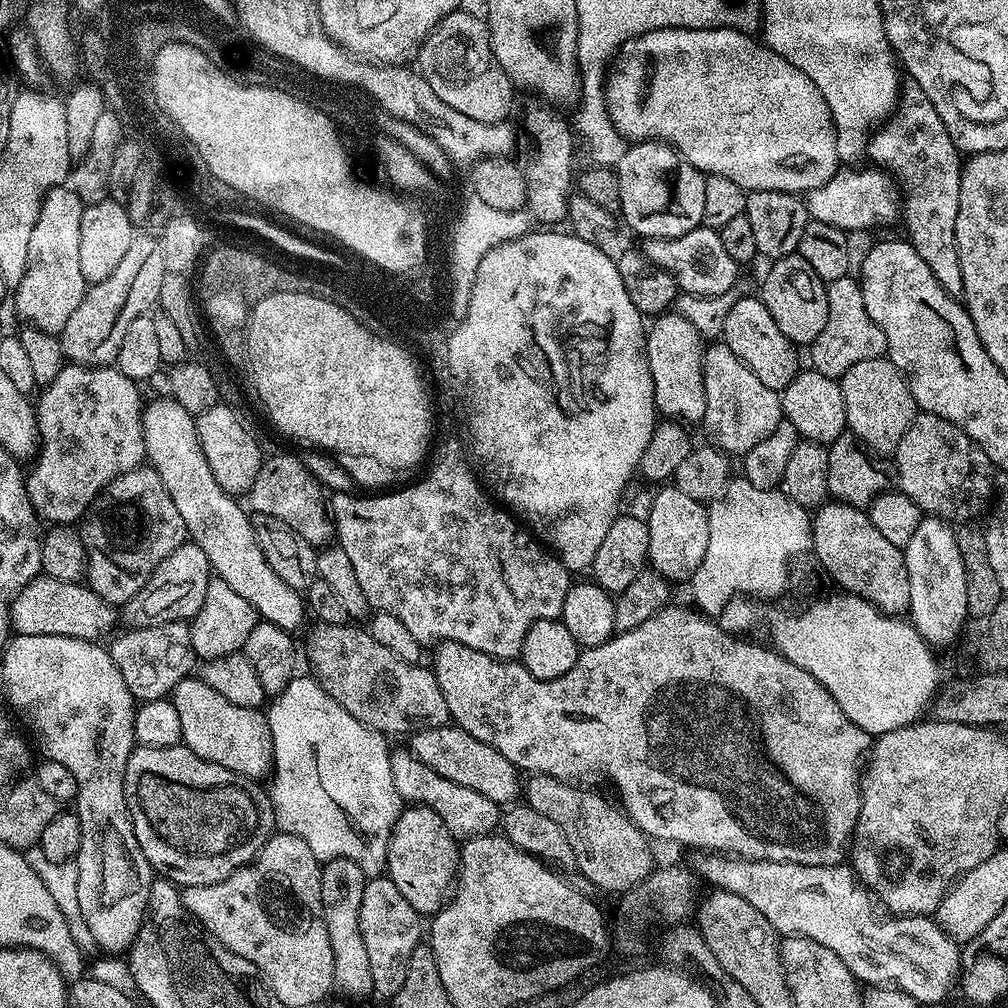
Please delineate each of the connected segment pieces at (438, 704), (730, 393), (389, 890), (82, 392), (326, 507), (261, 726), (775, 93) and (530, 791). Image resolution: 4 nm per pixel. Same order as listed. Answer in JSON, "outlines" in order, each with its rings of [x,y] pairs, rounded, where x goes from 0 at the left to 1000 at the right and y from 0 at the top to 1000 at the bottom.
{"outlines":[[[[318,619],[313,620],[313,624],[306,631],[306,640],[300,643],[300,647],[306,650],[306,659],[309,670],[343,704],[343,708],[351,708],[355,716],[363,721],[370,722],[372,726],[388,728],[388,726],[418,726],[421,722],[439,722],[445,717],[442,692],[438,692],[438,685],[433,676],[433,669],[428,662],[417,659],[404,659],[399,657],[383,641],[371,637],[371,633],[357,621],[344,619]]],[[[706,339],[698,347],[698,386],[700,387],[700,411],[696,418],[706,432],[705,439],[719,450],[730,454],[748,446],[768,423],[772,423],[778,412],[774,402],[774,390],[764,387],[748,372],[748,367],[740,363],[716,339]]],[[[378,867],[362,876],[359,883],[359,903],[355,903],[355,923],[359,923],[359,936],[363,938],[363,950],[367,954],[369,983],[374,989],[377,987],[388,990],[395,986],[395,982],[399,982],[399,974],[403,974],[403,958],[407,958],[407,946],[411,946],[411,942],[419,935],[417,916],[417,906],[411,903],[411,899],[407,899],[407,895],[403,895],[403,891],[399,891],[395,879],[391,879],[384,868]]],[[[64,360],[63,366],[58,371],[58,375],[54,375],[54,379],[50,379],[39,390],[40,398],[35,398],[36,418],[38,419],[38,427],[40,428],[40,446],[38,453],[35,455],[36,462],[27,469],[26,479],[28,481],[28,493],[33,502],[36,503],[37,513],[48,515],[52,520],[74,521],[76,517],[86,508],[88,501],[100,491],[104,481],[122,468],[127,468],[130,464],[138,464],[144,459],[143,450],[143,420],[141,418],[141,396],[139,397],[139,389],[136,378],[125,375],[125,371],[121,371],[113,363],[104,363],[101,365],[87,365],[83,361]]],[[[297,451],[270,452],[267,456],[265,453],[258,461],[256,474],[252,474],[252,482],[246,488],[244,496],[245,499],[250,499],[248,502],[250,508],[268,510],[268,514],[276,514],[276,518],[284,518],[284,522],[288,522],[292,530],[300,530],[300,534],[304,534],[304,538],[308,538],[311,542],[325,542],[330,539],[331,517],[327,511],[327,500],[323,495],[322,485],[312,474],[312,470],[304,466]]],[[[196,673],[177,677],[169,693],[173,704],[177,704],[177,712],[181,712],[181,737],[196,748],[196,752],[224,760],[224,764],[232,764],[255,776],[271,765],[270,729],[266,711],[259,703],[232,700],[232,696],[224,696],[216,685],[208,685],[208,681]]],[[[654,28],[622,40],[615,45],[615,51],[605,61],[605,66],[599,76],[599,100],[605,113],[605,121],[609,121],[613,133],[619,136],[620,140],[653,139],[657,143],[664,143],[675,152],[676,157],[685,161],[693,171],[702,175],[724,177],[724,181],[732,181],[732,185],[736,185],[742,190],[772,188],[800,192],[823,181],[833,163],[831,149],[827,149],[829,126],[825,120],[825,110],[823,105],[819,105],[819,97],[812,93],[812,85],[808,85],[808,81],[804,81],[804,77],[800,77],[800,73],[796,73],[792,65],[784,65],[780,58],[776,58],[749,35],[727,28]]],[[[528,768],[519,779],[518,790],[526,801],[534,804],[534,808],[542,808],[542,812],[558,822],[558,827],[562,827],[569,843],[570,864],[589,875],[596,886],[618,887],[632,881],[649,864],[648,838],[644,830],[610,797],[607,799],[601,791],[569,779],[552,770]]]]}

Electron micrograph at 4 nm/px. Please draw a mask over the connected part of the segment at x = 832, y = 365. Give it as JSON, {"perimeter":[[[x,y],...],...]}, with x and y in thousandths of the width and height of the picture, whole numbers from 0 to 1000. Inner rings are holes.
{"perimeter":[[[842,272],[830,278],[820,279],[821,311],[819,324],[815,331],[804,342],[806,349],[805,364],[812,371],[819,371],[825,377],[832,377],[851,359],[863,359],[863,355],[877,353],[881,347],[879,331],[875,331],[873,324],[863,315],[859,308],[859,299],[855,297],[852,277]]]}

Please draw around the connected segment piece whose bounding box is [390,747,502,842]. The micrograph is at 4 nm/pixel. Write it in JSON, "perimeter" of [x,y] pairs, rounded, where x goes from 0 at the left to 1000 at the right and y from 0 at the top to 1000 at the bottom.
{"perimeter":[[[404,741],[389,746],[387,764],[391,768],[391,780],[395,784],[398,795],[409,800],[431,804],[438,812],[442,823],[446,823],[446,827],[451,829],[453,834],[486,829],[497,820],[497,799],[486,796],[486,792],[478,792],[478,788],[470,784],[462,784],[462,780],[454,780],[446,776],[446,772],[438,772],[431,768],[431,764],[427,764],[427,760],[413,753]]]}

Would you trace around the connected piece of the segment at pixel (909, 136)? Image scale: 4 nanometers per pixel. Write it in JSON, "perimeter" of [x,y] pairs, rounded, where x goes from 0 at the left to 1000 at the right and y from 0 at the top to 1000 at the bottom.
{"perimeter":[[[903,77],[898,78],[896,80],[895,86],[891,92],[889,106],[885,108],[880,118],[878,118],[876,122],[874,122],[872,126],[870,126],[868,130],[864,132],[863,138],[861,140],[861,149],[860,149],[859,155],[862,160],[865,158],[866,161],[869,162],[866,164],[868,164],[870,168],[876,169],[878,172],[880,172],[882,176],[884,176],[884,178],[887,180],[888,186],[891,188],[891,190],[892,190],[891,186],[893,186],[893,190],[895,193],[897,193],[897,202],[895,198],[895,214],[897,210],[897,222],[899,225],[901,225],[901,231],[899,231],[899,237],[901,241],[907,244],[907,248],[911,248],[911,256],[915,256],[915,260],[919,260],[919,264],[923,264],[923,272],[927,272],[927,276],[931,276],[931,280],[934,282],[934,284],[937,285],[938,288],[940,289],[940,291],[942,291],[943,294],[947,294],[949,296],[955,295],[956,285],[954,284],[954,260],[950,260],[950,244],[948,243],[948,225],[950,224],[950,208],[952,207],[952,205],[950,204],[950,192],[952,191],[952,168],[954,166],[954,155],[953,155],[953,152],[950,150],[950,148],[948,148],[948,146],[946,145],[946,141],[942,137],[942,133],[938,129],[938,125],[935,121],[935,117],[931,117],[931,109],[927,109],[927,101],[923,101],[923,97],[919,97],[919,93],[915,89],[915,85],[911,85],[911,81],[907,81]]]}

